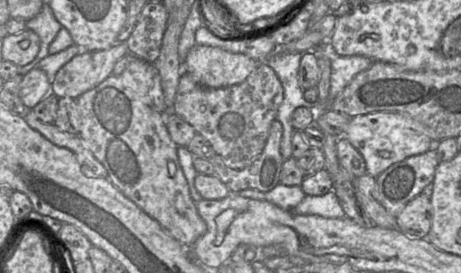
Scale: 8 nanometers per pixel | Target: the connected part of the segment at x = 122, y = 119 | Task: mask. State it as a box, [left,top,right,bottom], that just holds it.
[76,56,207,248]

